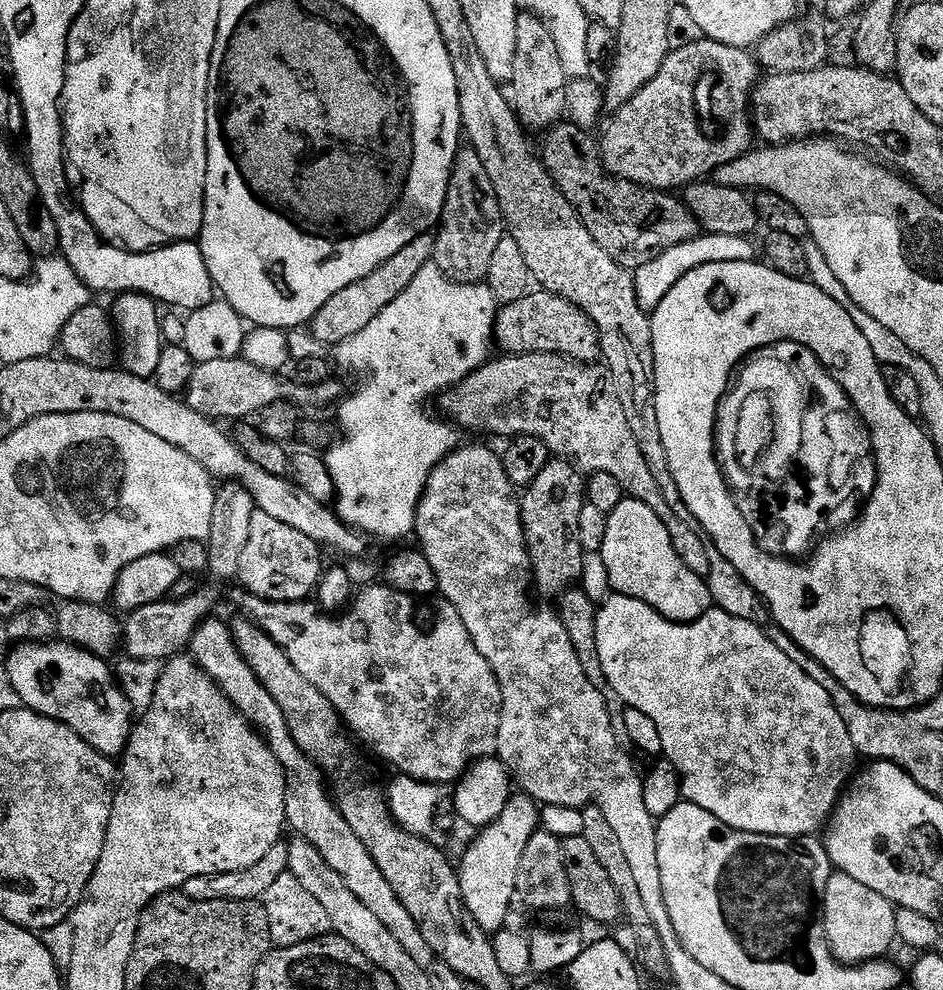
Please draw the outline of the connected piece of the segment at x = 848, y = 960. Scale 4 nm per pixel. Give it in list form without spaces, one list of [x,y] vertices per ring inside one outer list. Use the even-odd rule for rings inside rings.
[[[836,870],[824,887],[822,927],[833,956],[841,964],[859,966],[889,955],[888,947],[896,940],[896,908],[870,886],[862,886],[850,874]]]

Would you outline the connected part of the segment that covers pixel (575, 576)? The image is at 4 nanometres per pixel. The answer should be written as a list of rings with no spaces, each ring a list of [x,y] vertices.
[[[549,459],[548,464],[534,478],[534,482],[523,489],[520,500],[520,517],[524,527],[524,547],[528,549],[528,567],[534,588],[544,596],[559,598],[579,581],[584,561],[584,547],[578,538],[578,514],[582,514],[586,503],[586,480],[569,461]]]

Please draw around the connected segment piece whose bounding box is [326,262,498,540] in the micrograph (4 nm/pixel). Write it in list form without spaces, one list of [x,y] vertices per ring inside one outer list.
[[[433,262],[422,266],[422,270],[418,270],[414,282],[410,282],[410,286],[406,286],[406,290],[402,290],[402,294],[398,294],[398,298],[394,298],[394,302],[390,302],[390,306],[386,306],[386,310],[382,310],[382,314],[378,314],[378,318],[373,318],[360,333],[354,334],[354,338],[346,338],[346,342],[335,345],[334,352],[336,352],[337,366],[345,368],[348,372],[360,372],[361,378],[364,379],[360,384],[360,389],[353,396],[351,394],[345,395],[339,401],[340,432],[344,435],[344,440],[338,441],[336,445],[333,443],[326,452],[326,463],[332,475],[332,486],[336,495],[334,511],[337,517],[348,527],[355,528],[357,532],[365,537],[377,536],[380,540],[400,540],[403,536],[411,537],[415,533],[416,511],[433,468],[437,468],[441,460],[445,460],[449,454],[455,452],[461,443],[461,433],[447,419],[439,418],[440,420],[435,420],[434,417],[428,416],[427,410],[424,409],[424,403],[432,395],[435,397],[437,394],[443,394],[456,384],[460,384],[471,372],[488,363],[490,359],[488,351],[494,348],[497,311],[498,301],[488,289],[487,283],[459,284],[451,280],[446,274],[442,274],[440,267]]]

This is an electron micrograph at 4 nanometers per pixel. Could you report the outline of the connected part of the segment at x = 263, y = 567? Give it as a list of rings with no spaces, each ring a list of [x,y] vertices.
[[[256,510],[250,518],[250,538],[246,538],[246,550],[242,550],[238,580],[247,591],[263,600],[304,602],[320,583],[320,555],[320,545],[306,538],[306,534]]]

